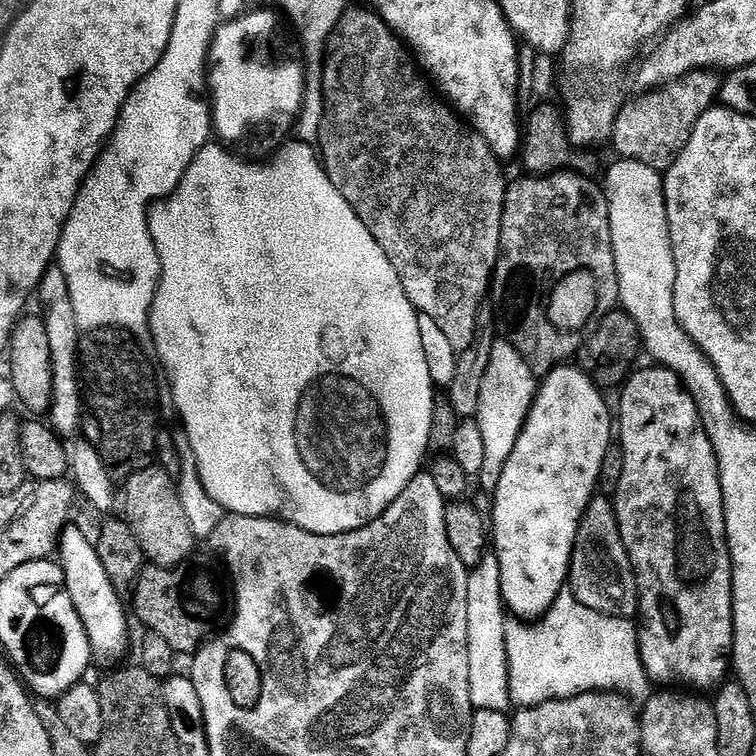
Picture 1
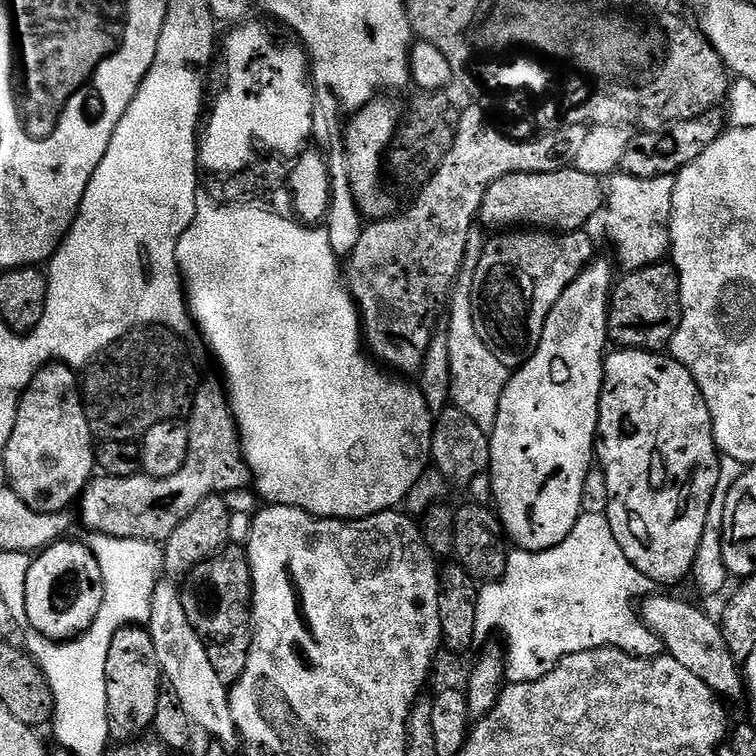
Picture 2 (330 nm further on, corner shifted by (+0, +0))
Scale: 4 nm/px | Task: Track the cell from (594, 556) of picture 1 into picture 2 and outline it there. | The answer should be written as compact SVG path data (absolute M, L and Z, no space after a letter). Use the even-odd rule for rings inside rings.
M651 594L643 597L638 611L640 617L651 632L658 634L664 644L664 652L674 658L681 666L686 666L690 674L698 674L706 686L721 698L736 700L746 692L746 680L738 669L738 662L730 648L726 646L726 638L722 634L719 623L711 620L700 608L687 604L684 600L675 600L672 596Z

